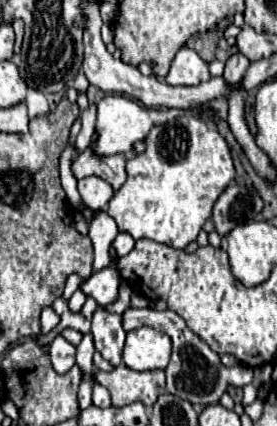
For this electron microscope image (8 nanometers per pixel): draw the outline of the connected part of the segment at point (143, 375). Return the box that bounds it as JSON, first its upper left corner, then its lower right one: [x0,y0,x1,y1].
[93,365,165,407]

